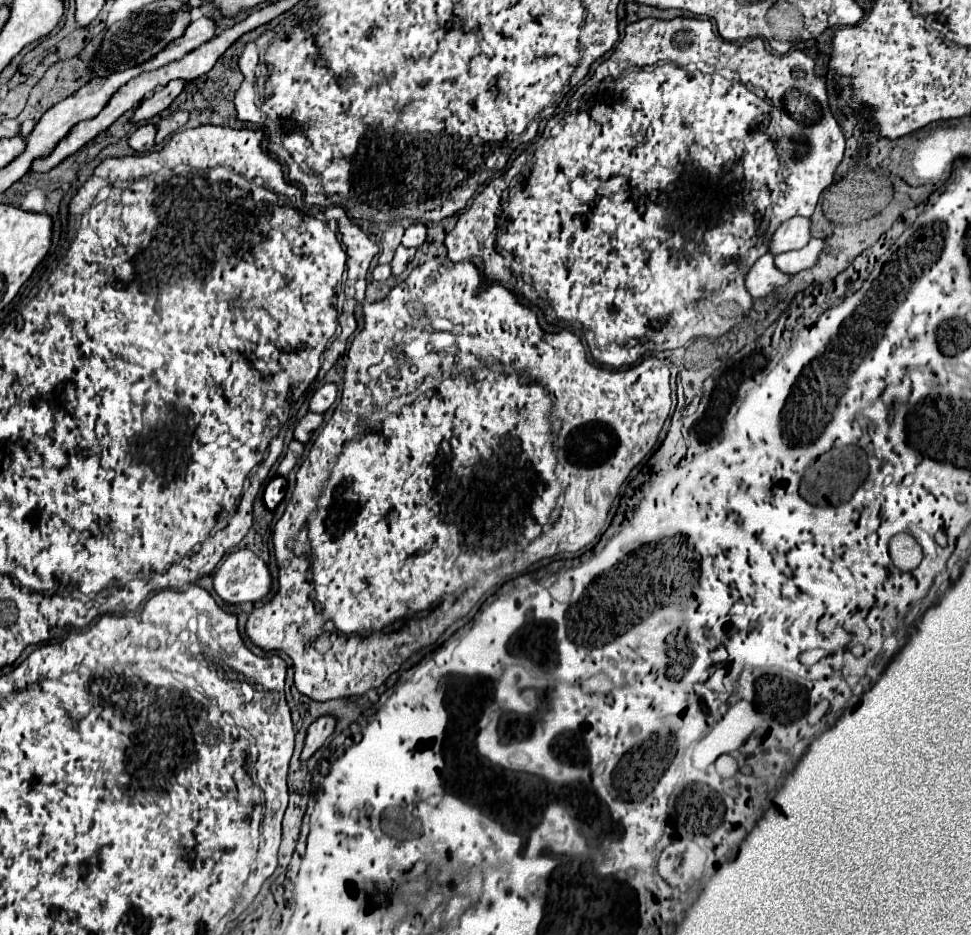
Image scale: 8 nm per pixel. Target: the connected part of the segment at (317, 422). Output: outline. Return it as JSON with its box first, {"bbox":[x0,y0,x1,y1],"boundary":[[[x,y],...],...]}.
{"bbox":[293,413,323,443],"boundary":[[[307,413],[295,427],[295,433],[293,433],[295,439],[301,441],[301,443],[307,443],[311,439],[311,435],[321,427],[321,423],[323,423],[323,415]]]}

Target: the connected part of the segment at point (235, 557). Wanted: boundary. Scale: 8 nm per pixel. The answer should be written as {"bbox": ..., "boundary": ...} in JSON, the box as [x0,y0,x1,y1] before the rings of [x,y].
{"bbox":[213,549,271,603],"boundary":[[[249,549],[229,553],[213,579],[217,595],[227,603],[255,603],[271,591],[271,585],[267,563]]]}

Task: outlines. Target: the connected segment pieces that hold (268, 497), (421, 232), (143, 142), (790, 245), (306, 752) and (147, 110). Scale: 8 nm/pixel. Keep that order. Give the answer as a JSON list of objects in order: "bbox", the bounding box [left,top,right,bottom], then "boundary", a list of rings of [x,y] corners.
[{"bbox":[263,477,287,509],"boundary":[[[275,477],[267,483],[265,487],[265,493],[263,493],[263,501],[267,505],[267,509],[275,509],[283,499],[285,499],[285,493],[287,493],[287,479],[285,477]]]},{"bbox":[403,223,427,247],"boundary":[[[413,223],[411,227],[405,229],[403,245],[405,247],[419,247],[421,243],[425,243],[425,239],[427,239],[427,227],[421,223]]]},{"bbox":[129,123,157,153],"boundary":[[[151,123],[149,125],[143,125],[143,127],[139,127],[131,135],[129,145],[135,151],[139,151],[139,153],[147,153],[147,151],[151,151],[155,147],[155,135],[157,135],[157,127],[155,125],[151,125]]]},{"bbox":[769,217,811,253],"boundary":[[[793,217],[785,223],[781,223],[781,227],[775,231],[769,251],[771,253],[785,253],[791,249],[801,249],[811,241],[811,219],[807,217]]]},{"bbox":[301,715,335,759],"boundary":[[[321,715],[315,723],[311,723],[307,729],[307,739],[305,739],[301,759],[309,759],[325,743],[325,739],[333,733],[333,729],[335,729],[335,717],[333,715]]]},{"bbox":[133,81,185,121],"boundary":[[[169,81],[163,89],[157,89],[151,97],[147,97],[141,105],[139,105],[139,109],[135,111],[135,115],[133,115],[133,121],[141,121],[141,119],[151,119],[151,117],[155,117],[155,115],[159,115],[161,111],[165,111],[169,105],[171,105],[171,101],[185,89],[185,81]]]}]

